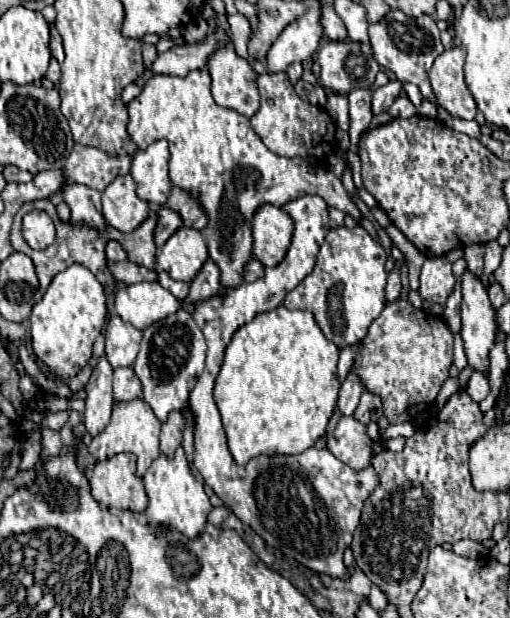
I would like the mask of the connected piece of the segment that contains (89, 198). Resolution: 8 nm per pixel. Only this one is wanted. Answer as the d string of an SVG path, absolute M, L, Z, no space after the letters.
M70 185L64 191L64 201L72 209L72 223L86 221L96 229L104 229L104 215L102 215L102 205L100 205L100 191L84 187L84 185Z

